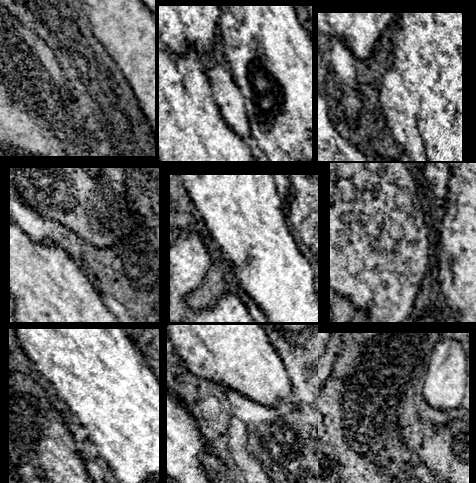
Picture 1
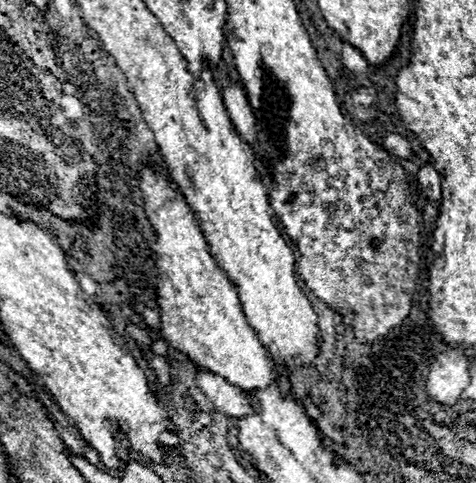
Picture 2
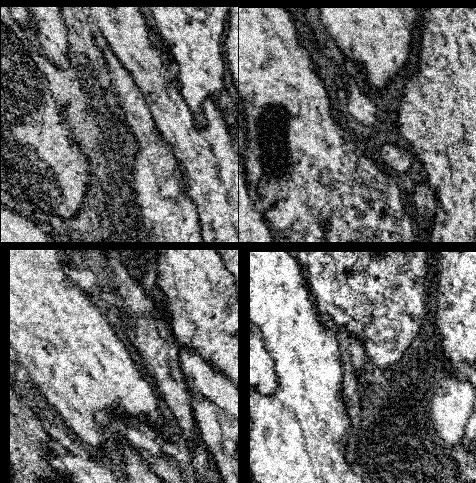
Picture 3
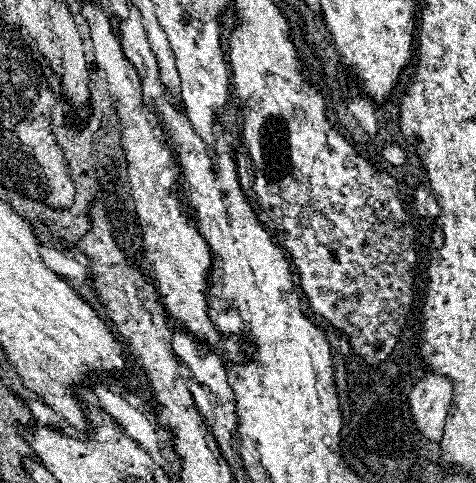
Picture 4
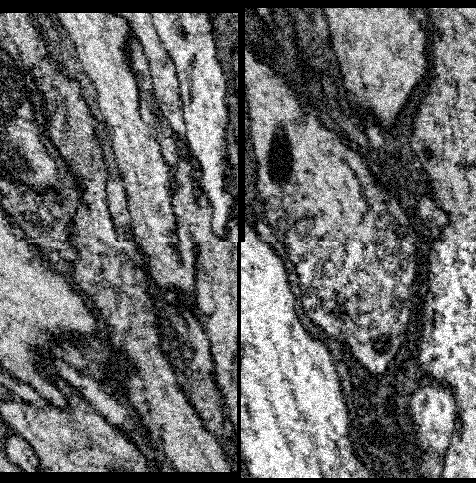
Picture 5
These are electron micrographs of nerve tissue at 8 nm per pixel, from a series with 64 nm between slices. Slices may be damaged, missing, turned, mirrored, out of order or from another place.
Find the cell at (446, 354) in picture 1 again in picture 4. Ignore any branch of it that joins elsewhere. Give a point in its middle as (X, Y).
(430, 400)

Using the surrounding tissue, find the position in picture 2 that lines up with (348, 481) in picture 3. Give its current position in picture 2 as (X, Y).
(343, 467)

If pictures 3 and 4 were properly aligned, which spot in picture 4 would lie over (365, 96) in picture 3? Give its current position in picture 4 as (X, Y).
(366, 92)

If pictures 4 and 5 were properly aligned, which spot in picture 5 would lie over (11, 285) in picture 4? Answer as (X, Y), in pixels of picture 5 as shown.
(7, 272)

